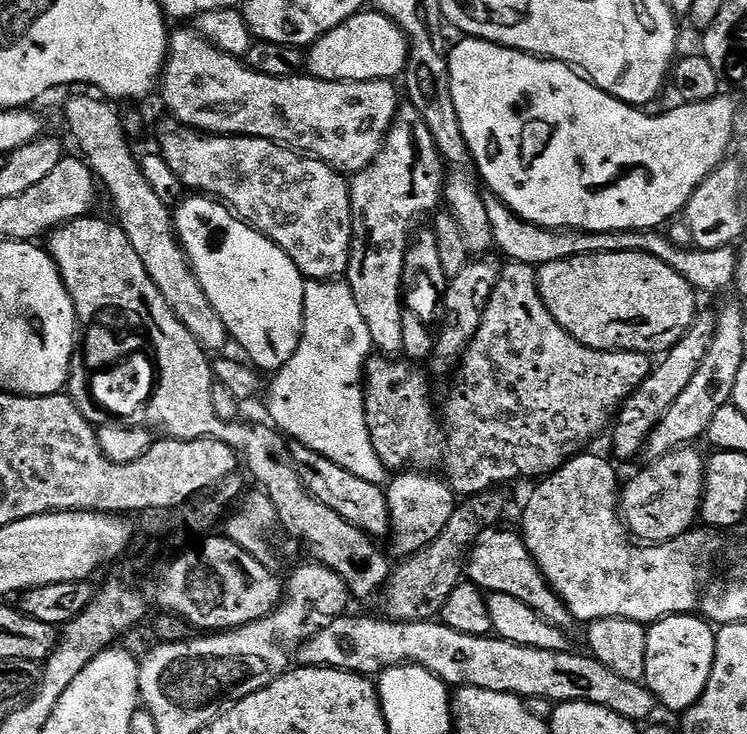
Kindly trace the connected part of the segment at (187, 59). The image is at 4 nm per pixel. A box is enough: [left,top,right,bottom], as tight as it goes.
[158,27,402,174]

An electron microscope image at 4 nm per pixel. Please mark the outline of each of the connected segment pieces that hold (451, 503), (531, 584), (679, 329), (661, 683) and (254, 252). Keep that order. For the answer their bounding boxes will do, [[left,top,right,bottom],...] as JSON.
[[386,470,458,558],[466,527,574,630],[536,252,698,354],[643,614,716,714],[174,194,306,374]]

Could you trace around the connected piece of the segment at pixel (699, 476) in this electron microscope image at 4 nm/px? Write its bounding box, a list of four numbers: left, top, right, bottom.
[620,446,706,545]

